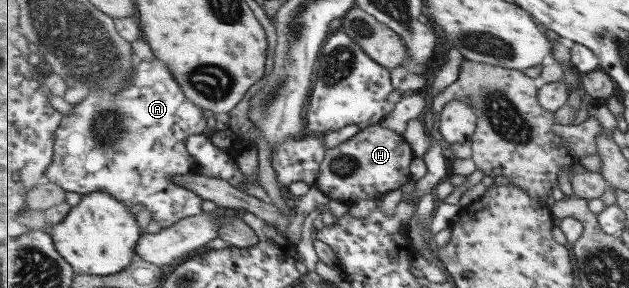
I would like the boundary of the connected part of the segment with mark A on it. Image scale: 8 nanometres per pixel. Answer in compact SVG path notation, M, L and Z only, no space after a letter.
M161 60L141 62L133 84L129 84L125 92L112 93L110 88L101 84L83 102L73 104L73 107L56 132L56 152L52 166L46 172L46 181L83 195L103 189L122 200L128 208L141 204L141 210L151 211L153 221L162 229L171 228L183 218L204 212L201 208L203 198L176 184L174 176L198 173L197 161L188 151L186 141L190 136L202 136L207 128L207 118L203 108L185 96L167 64Z

